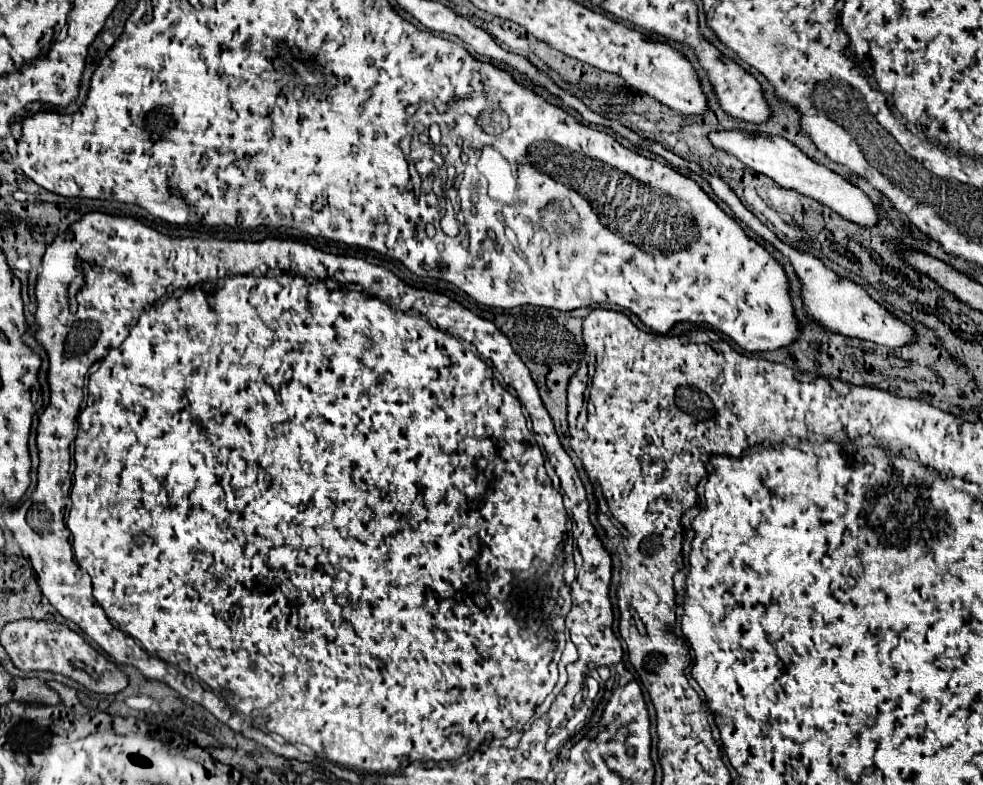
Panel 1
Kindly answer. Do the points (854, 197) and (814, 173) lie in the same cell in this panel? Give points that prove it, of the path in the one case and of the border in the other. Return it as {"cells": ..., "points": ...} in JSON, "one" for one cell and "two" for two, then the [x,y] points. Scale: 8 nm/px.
{"cells":"one","points":[[834,191]]}

